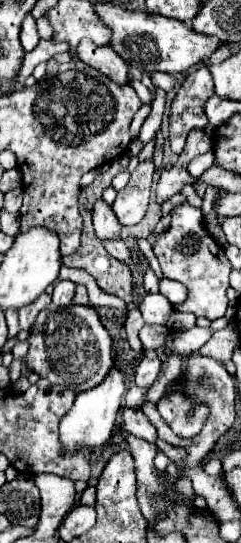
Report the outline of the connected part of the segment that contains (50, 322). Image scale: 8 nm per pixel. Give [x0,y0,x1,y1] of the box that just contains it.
[27,306,115,394]

